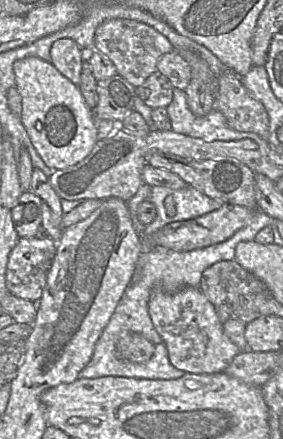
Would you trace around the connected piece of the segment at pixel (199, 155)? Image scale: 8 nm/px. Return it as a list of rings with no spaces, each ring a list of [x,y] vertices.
[[[118,127],[111,136],[98,140],[89,155],[82,161],[66,169],[55,171],[49,177],[49,182],[61,200],[105,200],[116,197],[128,202],[143,184],[142,171],[153,152],[172,154],[196,161],[236,159],[253,170],[264,156],[263,151],[258,148],[259,145],[251,139],[205,142],[171,130],[151,130],[147,134],[132,134]]]

